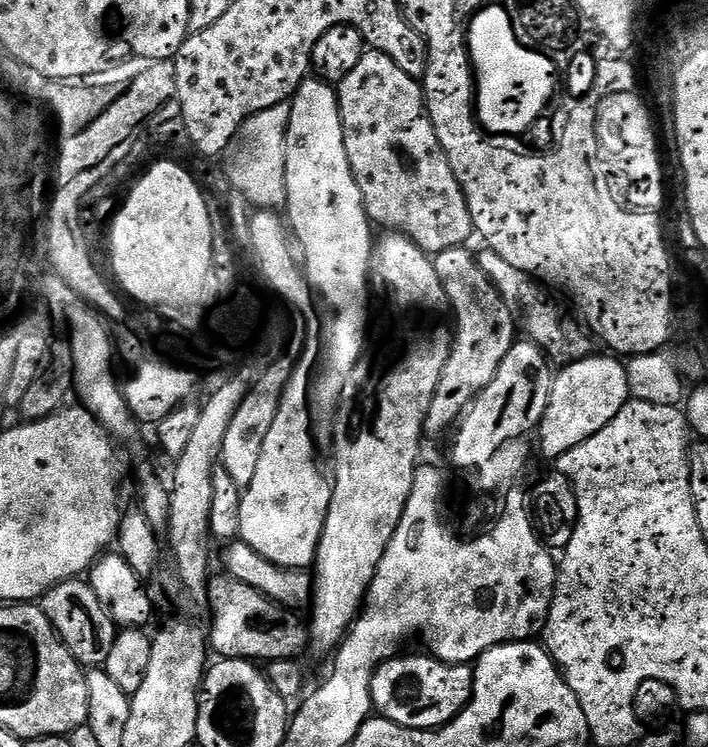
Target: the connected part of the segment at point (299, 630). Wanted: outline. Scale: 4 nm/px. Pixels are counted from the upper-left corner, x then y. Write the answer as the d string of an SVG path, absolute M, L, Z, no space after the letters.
M227 574L213 575L208 582L207 607L212 607L210 648L217 657L225 660L296 660L310 644L310 628L299 620L293 609L285 608L266 594L246 586Z

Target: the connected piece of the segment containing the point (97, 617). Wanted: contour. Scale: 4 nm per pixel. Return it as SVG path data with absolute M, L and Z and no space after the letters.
M87 579L63 580L60 584L55 584L40 597L38 607L46 614L46 618L59 634L60 641L64 643L66 650L70 650L81 668L103 668L116 641L118 625L112 621L102 602L98 602L98 594L94 594Z

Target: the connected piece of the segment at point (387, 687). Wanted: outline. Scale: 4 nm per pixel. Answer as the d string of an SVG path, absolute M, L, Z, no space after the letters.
M431 654L397 655L378 665L370 685L370 704L381 717L403 728L443 728L472 700L474 672L466 664L446 664Z

